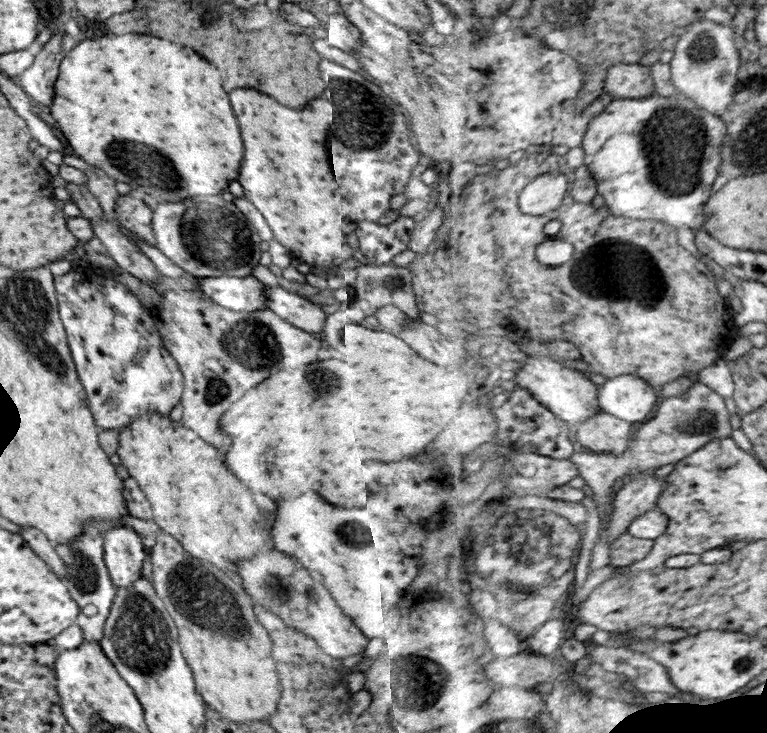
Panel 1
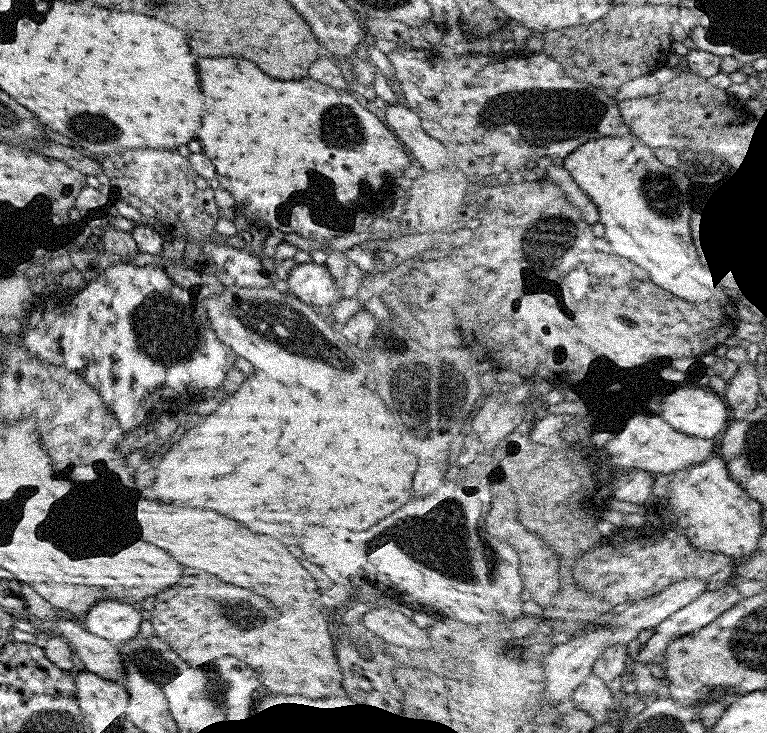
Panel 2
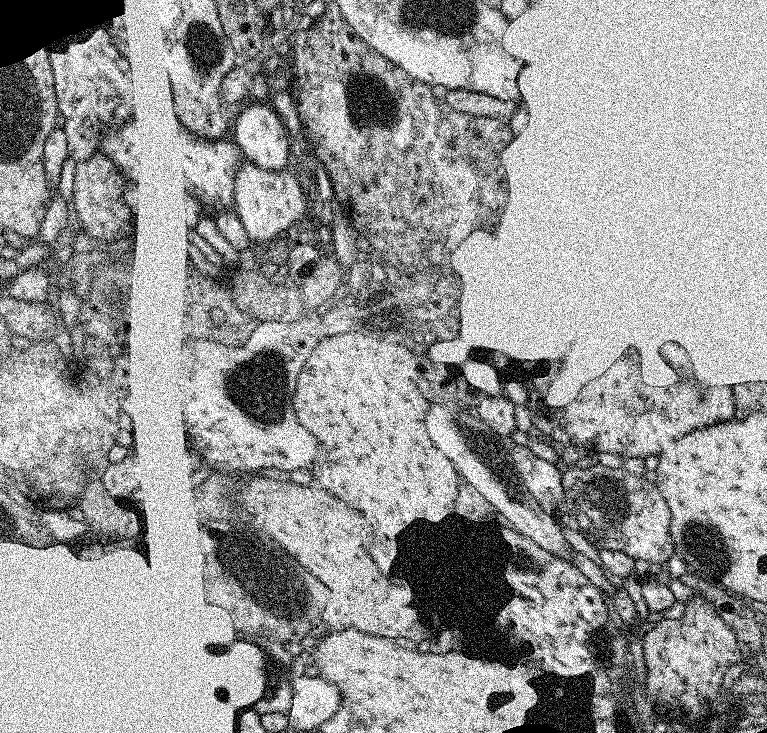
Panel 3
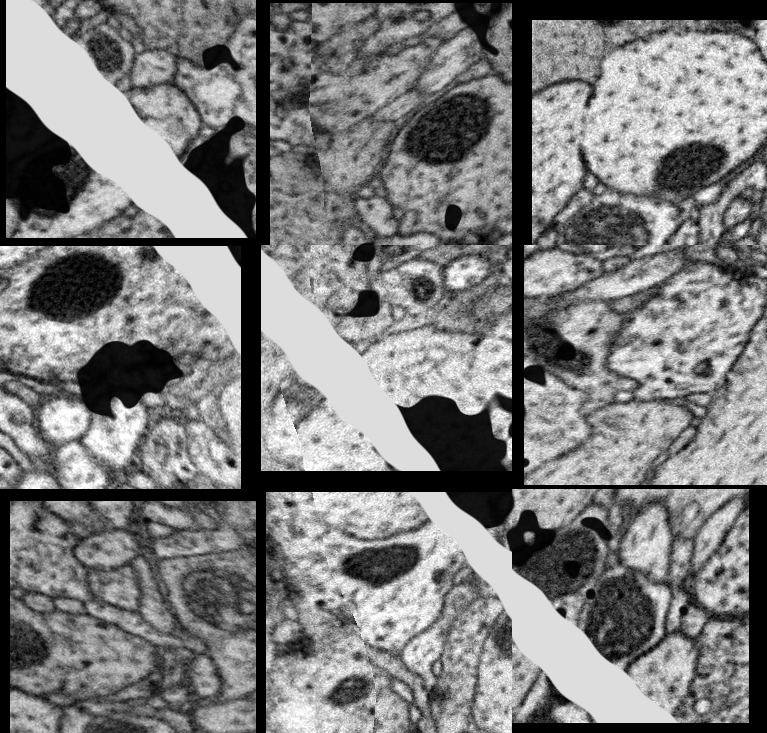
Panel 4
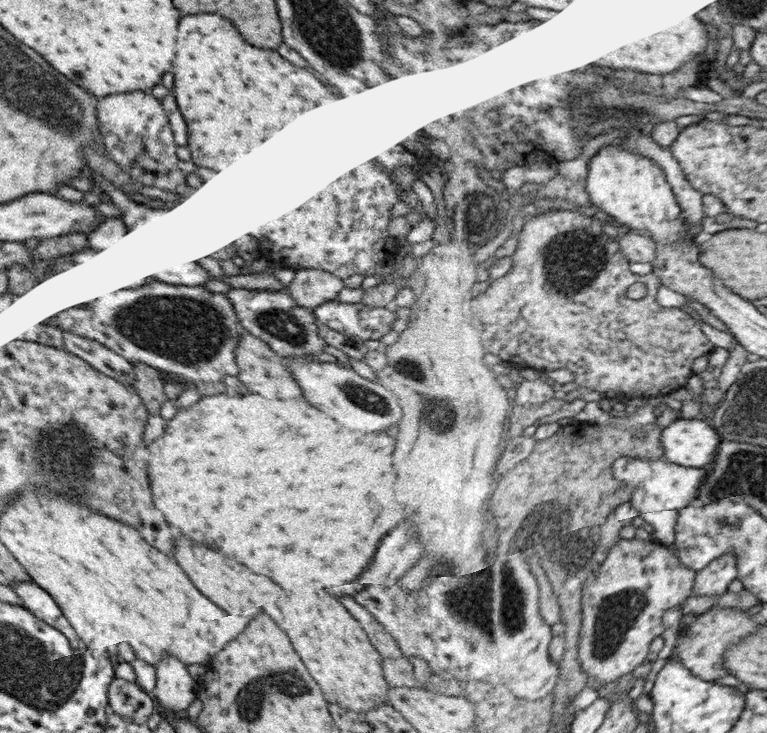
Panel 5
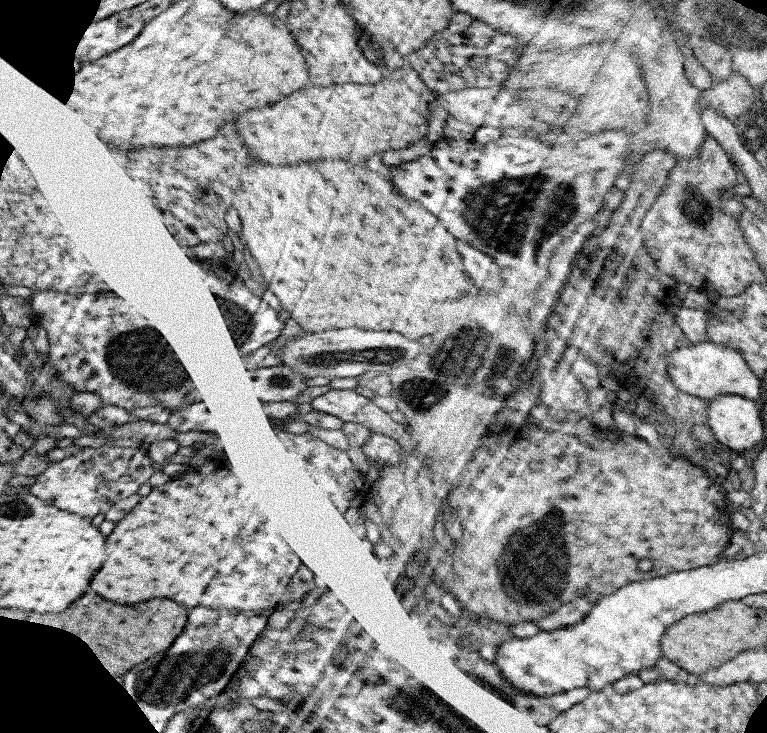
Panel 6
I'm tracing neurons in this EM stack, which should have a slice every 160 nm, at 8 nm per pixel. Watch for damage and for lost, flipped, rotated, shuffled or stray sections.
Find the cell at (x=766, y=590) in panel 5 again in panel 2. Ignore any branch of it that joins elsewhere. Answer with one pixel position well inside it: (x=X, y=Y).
(x=706, y=501)

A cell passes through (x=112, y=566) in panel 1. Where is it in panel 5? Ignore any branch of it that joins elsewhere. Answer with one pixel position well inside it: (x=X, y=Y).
(x=174, y=689)

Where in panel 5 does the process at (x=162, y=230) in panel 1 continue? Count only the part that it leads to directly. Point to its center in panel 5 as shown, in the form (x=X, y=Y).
(x=135, y=132)

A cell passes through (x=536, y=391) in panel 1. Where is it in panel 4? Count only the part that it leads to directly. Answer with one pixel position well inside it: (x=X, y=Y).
(x=114, y=424)

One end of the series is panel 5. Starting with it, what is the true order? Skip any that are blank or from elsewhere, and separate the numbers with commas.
5, 6, 2, 3, 4, 1

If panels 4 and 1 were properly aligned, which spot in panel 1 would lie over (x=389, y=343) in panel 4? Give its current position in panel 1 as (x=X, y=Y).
(x=379, y=340)

